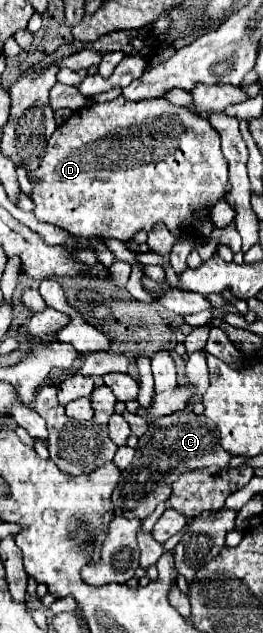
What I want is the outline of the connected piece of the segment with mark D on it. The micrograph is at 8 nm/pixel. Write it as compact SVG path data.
M117 97L79 109L69 121L57 127L49 139L41 167L31 175L43 179L43 185L33 187L31 193L35 217L59 225L77 237L129 241L135 233L151 233L157 223L163 223L173 237L187 233L197 239L209 239L215 229L209 219L211 207L223 199L227 187L227 159L223 159L219 133L205 117L185 107L175 107L165 99L127 101L125 97Z

